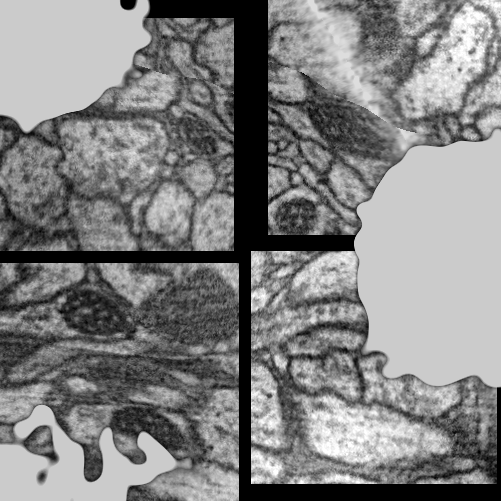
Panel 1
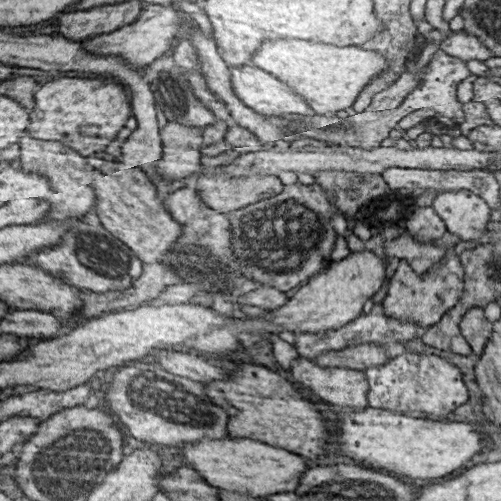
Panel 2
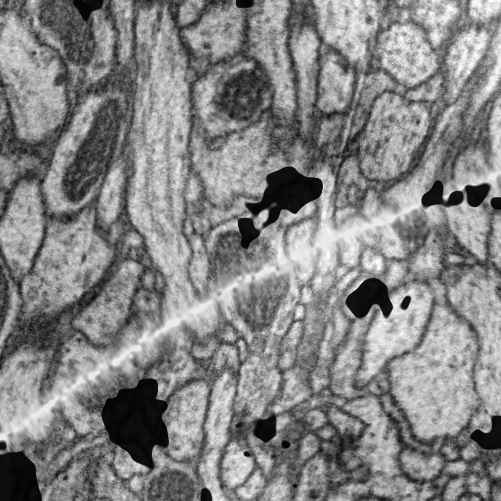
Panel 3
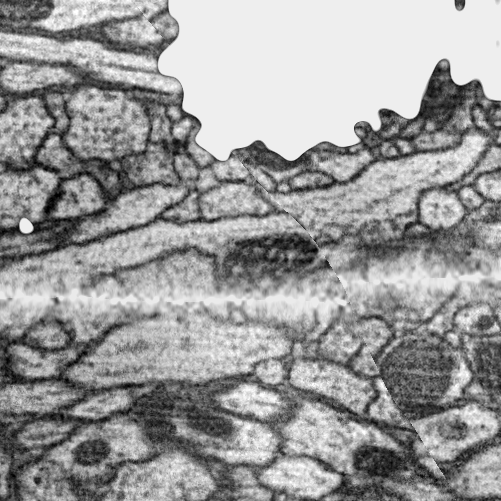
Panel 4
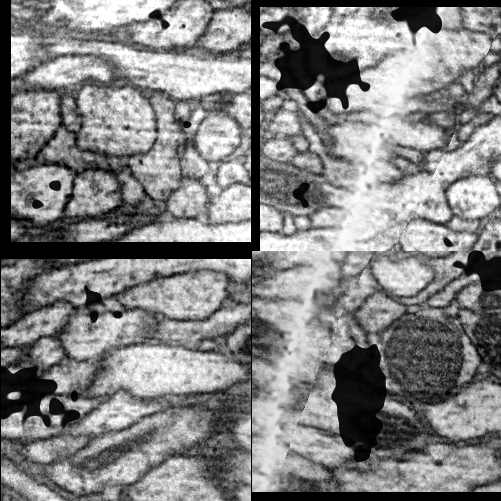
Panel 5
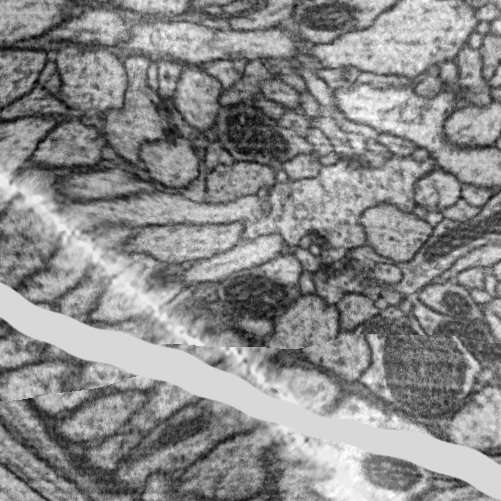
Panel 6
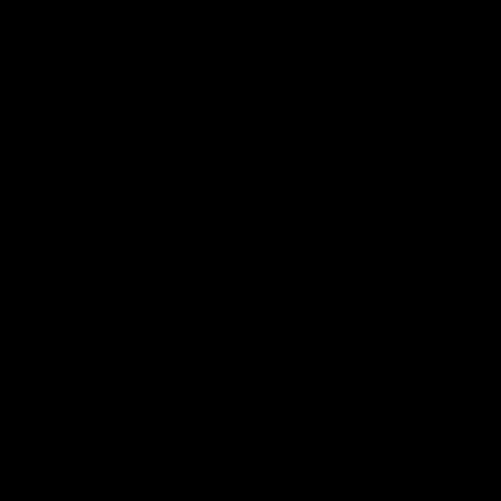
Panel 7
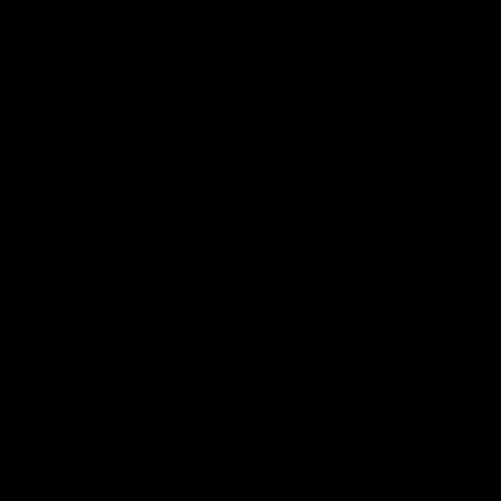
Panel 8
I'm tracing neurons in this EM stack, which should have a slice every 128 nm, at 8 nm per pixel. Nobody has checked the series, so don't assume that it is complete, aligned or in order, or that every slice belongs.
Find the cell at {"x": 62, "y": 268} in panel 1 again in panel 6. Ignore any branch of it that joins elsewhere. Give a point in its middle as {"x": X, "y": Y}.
{"x": 75, "y": 143}

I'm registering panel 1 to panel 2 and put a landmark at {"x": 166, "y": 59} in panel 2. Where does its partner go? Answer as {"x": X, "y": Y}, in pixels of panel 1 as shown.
{"x": 194, "y": 104}

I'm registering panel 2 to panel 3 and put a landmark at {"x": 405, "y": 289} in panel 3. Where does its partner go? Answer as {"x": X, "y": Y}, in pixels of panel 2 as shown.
{"x": 251, "y": 99}

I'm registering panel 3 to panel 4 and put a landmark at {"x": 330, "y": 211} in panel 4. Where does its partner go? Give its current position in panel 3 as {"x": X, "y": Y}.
{"x": 264, "y": 359}

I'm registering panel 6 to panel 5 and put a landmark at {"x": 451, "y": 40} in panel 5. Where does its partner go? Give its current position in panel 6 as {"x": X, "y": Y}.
{"x": 433, "y": 14}

